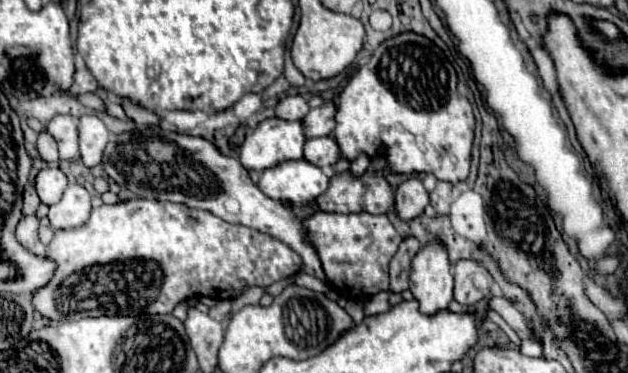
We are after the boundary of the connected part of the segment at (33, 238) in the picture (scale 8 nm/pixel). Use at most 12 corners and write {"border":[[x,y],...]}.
{"border":[[37,216],[21,218],[17,240],[23,248],[45,256],[37,238]]}

